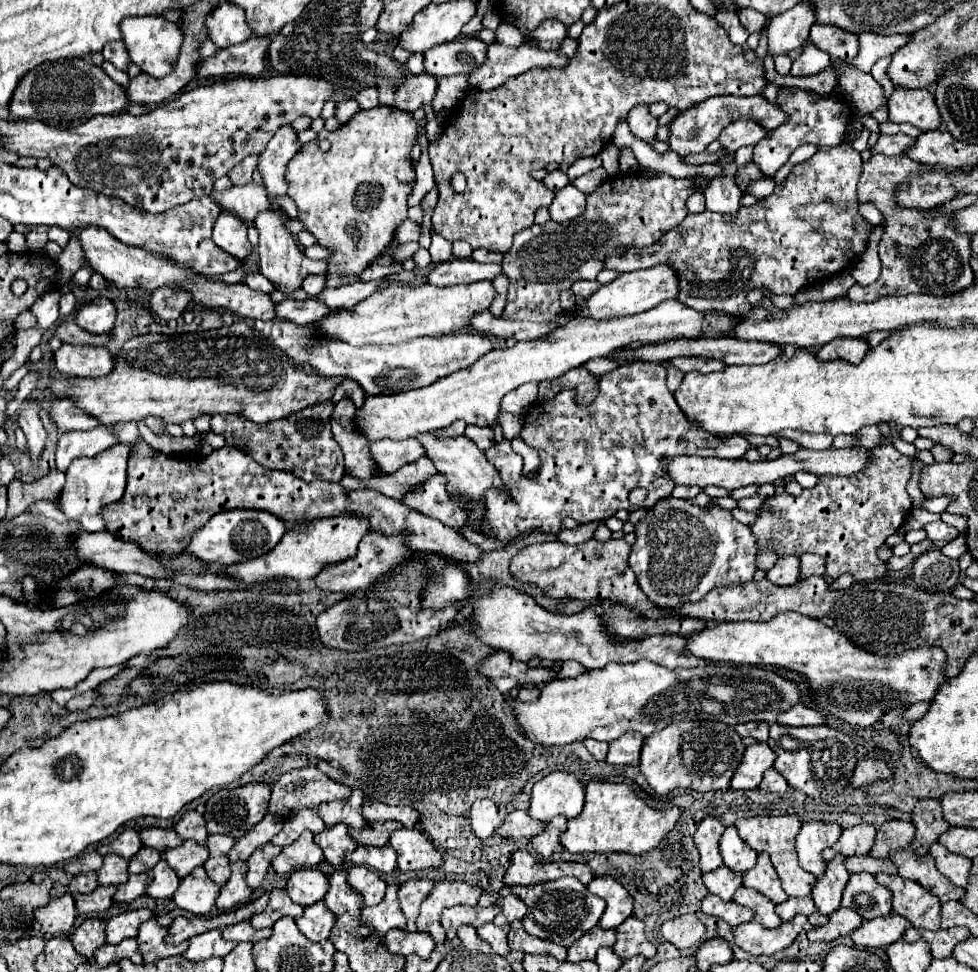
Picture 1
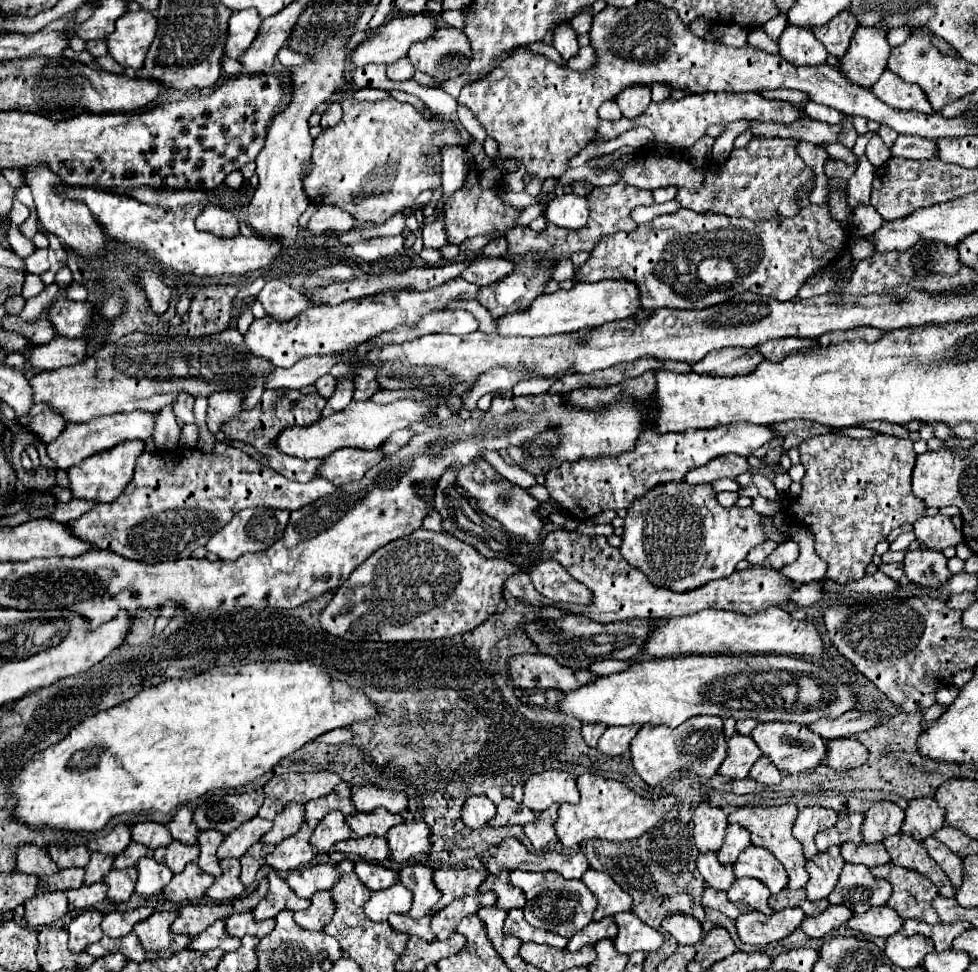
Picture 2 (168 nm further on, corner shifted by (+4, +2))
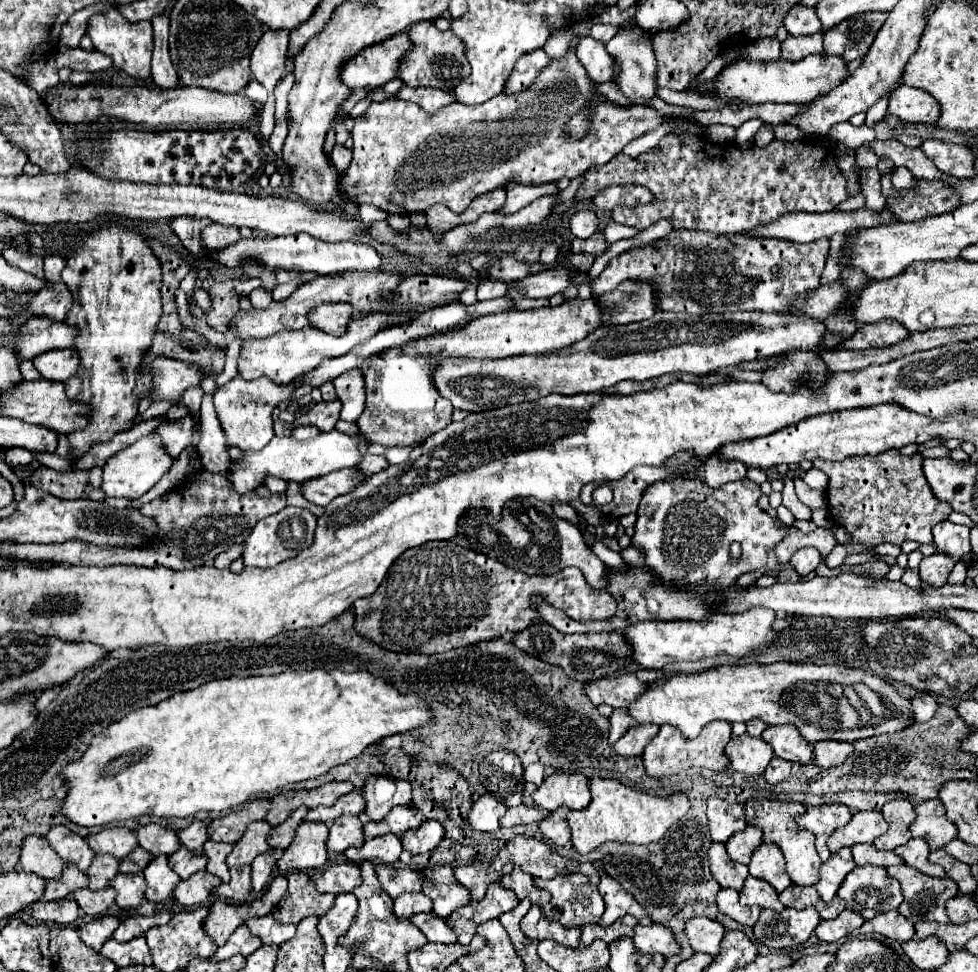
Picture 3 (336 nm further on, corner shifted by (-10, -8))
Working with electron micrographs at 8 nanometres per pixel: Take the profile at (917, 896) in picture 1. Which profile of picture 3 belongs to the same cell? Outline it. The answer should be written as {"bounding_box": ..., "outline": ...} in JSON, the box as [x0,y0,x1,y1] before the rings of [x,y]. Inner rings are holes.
{"bounding_box":[888,864,958,924],"outline":[[[908,864],[890,866],[888,874],[896,878],[902,886],[904,902],[900,904],[900,914],[910,922],[940,922],[946,924],[946,902],[958,894],[958,886],[950,878],[932,878]]]}

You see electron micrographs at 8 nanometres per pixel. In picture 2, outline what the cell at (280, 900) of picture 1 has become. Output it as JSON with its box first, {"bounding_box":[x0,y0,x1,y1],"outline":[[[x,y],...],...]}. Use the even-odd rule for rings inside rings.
{"bounding_box":[254,870,310,922],"outline":[[[274,870],[268,874],[268,882],[270,882],[270,890],[268,894],[262,898],[262,902],[254,908],[254,920],[262,922],[266,918],[274,918],[278,912],[282,910],[306,910],[310,906],[310,900],[298,898],[286,884],[284,878],[280,878]]]}

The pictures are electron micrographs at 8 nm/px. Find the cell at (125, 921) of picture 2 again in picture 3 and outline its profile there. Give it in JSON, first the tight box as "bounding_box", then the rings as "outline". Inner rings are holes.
{"bounding_box":[114,910,172,942],"outline":[[[162,910],[162,912],[156,912],[152,916],[132,916],[132,918],[126,918],[114,932],[114,938],[118,942],[128,942],[130,938],[136,938],[136,936],[142,936],[146,934],[146,930],[154,928],[154,926],[162,926],[166,924],[168,920],[172,918],[170,912]]]}

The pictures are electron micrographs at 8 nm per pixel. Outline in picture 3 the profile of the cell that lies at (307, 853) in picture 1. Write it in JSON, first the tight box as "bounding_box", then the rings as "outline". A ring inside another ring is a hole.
{"bounding_box":[276,822,328,874],"outline":[[[302,822],[294,836],[294,844],[284,850],[284,856],[276,862],[282,874],[304,872],[322,868],[326,862],[326,838],[328,826],[320,822]]]}

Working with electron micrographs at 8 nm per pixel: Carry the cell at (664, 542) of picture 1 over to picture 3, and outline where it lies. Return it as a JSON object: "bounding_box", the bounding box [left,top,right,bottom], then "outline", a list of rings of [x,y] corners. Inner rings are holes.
{"bounding_box":[632,476,786,588],"outline":[[[676,476],[676,478],[654,482],[644,492],[640,506],[636,510],[638,526],[632,544],[636,548],[644,548],[646,564],[664,582],[698,584],[702,580],[708,580],[708,584],[716,584],[716,588],[730,586],[738,580],[740,574],[764,568],[766,548],[776,546],[786,534],[786,528],[778,530],[774,526],[774,518],[770,518],[764,510],[760,510],[758,506],[760,496],[762,496],[760,486],[748,478],[742,478],[738,482],[728,482],[718,490],[706,486],[706,482],[702,482],[700,478],[688,478],[688,476]],[[732,542],[738,542],[742,546],[742,556],[736,562],[732,562],[728,556]]]}

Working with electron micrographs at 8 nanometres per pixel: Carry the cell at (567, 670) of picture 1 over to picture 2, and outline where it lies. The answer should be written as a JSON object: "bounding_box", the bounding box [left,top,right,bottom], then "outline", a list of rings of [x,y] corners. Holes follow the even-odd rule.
{"bounding_box":[588,660,628,676],"outline":[[[598,660],[594,664],[588,666],[588,670],[596,676],[604,676],[604,674],[612,674],[612,672],[620,672],[624,670],[628,664],[620,662],[620,660]]]}

